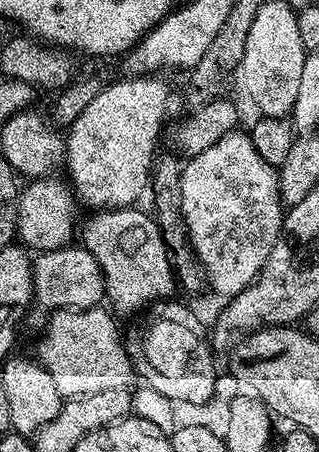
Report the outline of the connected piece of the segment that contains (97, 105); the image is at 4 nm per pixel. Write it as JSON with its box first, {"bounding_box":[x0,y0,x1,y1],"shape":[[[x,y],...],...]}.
{"bounding_box":[65,76,170,210],"shape":[[[161,76],[126,77],[115,85],[107,84],[96,99],[80,111],[65,134],[65,171],[70,172],[70,185],[74,193],[87,205],[87,210],[124,209],[133,206],[152,185],[152,174],[158,149],[158,136],[166,121],[166,108],[170,105],[170,89]]]}

